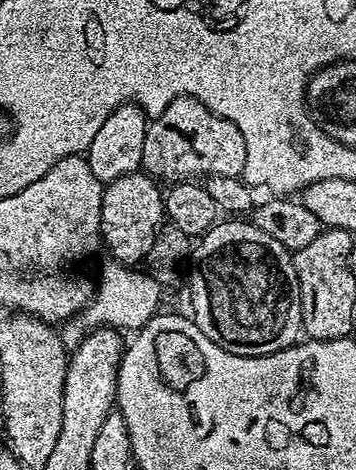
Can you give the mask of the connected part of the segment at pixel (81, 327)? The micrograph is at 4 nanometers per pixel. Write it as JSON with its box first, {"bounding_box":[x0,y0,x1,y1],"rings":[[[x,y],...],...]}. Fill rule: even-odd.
{"bounding_box":[60,258,162,353],"rings":[[[106,258],[99,271],[99,281],[93,291],[91,302],[82,313],[60,326],[62,345],[69,353],[77,350],[84,339],[85,331],[92,331],[99,326],[109,326],[121,331],[136,331],[151,320],[160,307],[162,284],[146,270]],[[143,270],[143,271],[139,271]]]}

